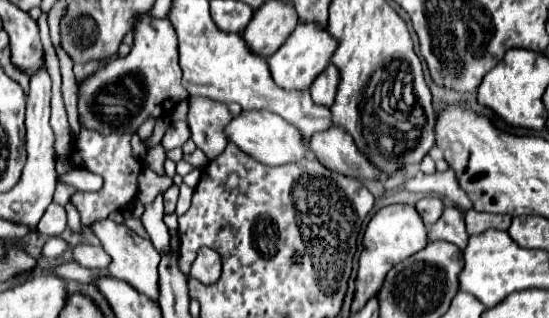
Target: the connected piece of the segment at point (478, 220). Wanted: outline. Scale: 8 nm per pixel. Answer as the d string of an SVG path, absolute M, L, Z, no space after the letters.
M469 209L465 215L465 223L467 223L469 235L481 235L487 229L507 231L511 225L511 215L495 215L495 213L481 213L481 211Z

